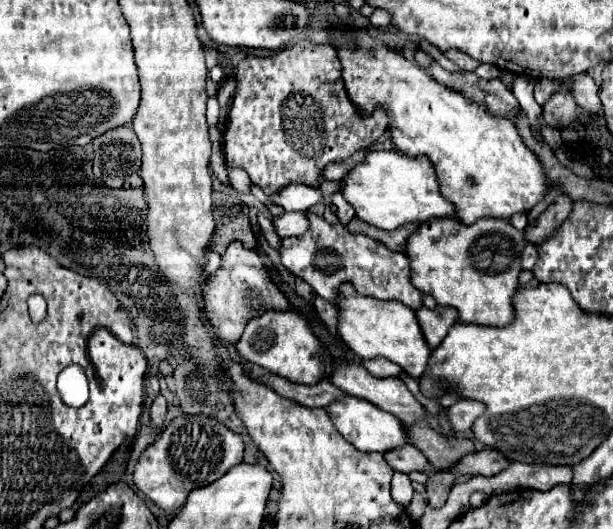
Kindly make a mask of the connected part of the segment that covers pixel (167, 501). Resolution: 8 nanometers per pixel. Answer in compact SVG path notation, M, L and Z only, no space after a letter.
M179 416L151 442L133 472L133 482L141 494L163 510L177 510L185 504L193 488L207 486L225 476L243 460L243 440L227 426L209 416Z

